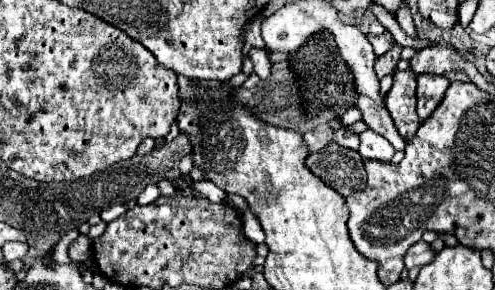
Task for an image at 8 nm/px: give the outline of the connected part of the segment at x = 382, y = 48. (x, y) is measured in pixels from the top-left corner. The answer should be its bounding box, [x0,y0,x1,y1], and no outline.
[366,30,395,56]

